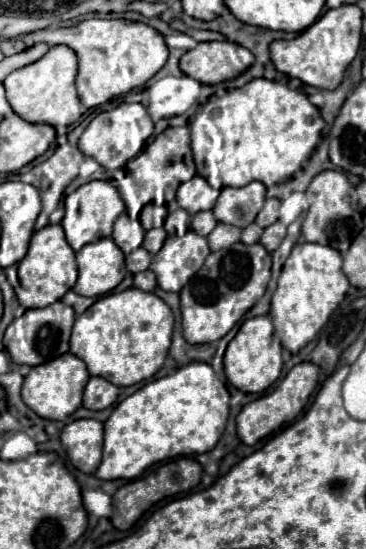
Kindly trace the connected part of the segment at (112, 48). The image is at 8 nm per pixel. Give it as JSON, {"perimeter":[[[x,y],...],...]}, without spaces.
{"perimeter":[[[89,18],[71,28],[43,28],[29,32],[33,42],[45,42],[49,46],[67,44],[79,58],[77,92],[83,106],[93,108],[107,100],[127,94],[137,86],[143,86],[155,76],[169,58],[169,50],[163,34],[143,22],[131,22],[123,18],[101,20]]]}

